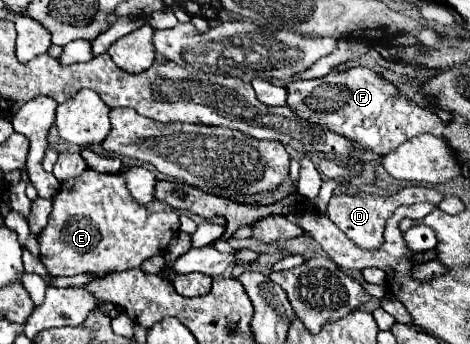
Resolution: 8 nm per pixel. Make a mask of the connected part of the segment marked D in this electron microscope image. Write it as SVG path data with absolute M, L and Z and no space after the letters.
M407 186L407 188L401 188L399 192L389 194L389 196L373 196L373 194L365 194L365 192L359 192L359 194L335 194L331 198L331 202L327 204L325 216L329 220L333 220L359 248L377 250L385 242L385 238L383 238L385 224L399 206L415 204L415 202L431 202L431 204L439 206L439 202L443 198L445 196L437 188L429 188L429 186Z

